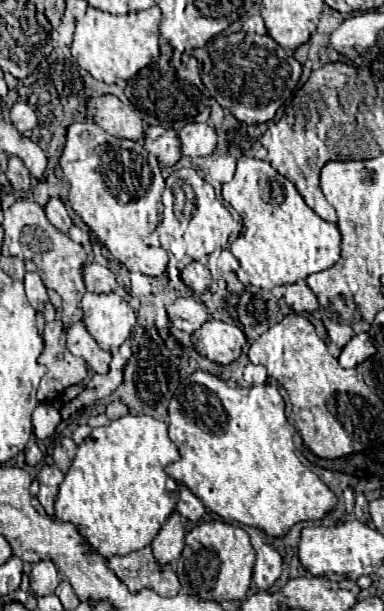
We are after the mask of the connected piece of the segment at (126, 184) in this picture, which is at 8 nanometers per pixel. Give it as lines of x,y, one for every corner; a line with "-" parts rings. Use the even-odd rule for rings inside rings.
92,121
72,123
66,135
66,147
60,157
60,167
70,181
70,203
74,213
96,233
100,243
128,269
158,277
166,271
168,253
162,247
144,243
156,223
162,205
164,179
160,175
158,159
144,149
144,141
128,141
108,135
-
104,155
104,181
102,181

